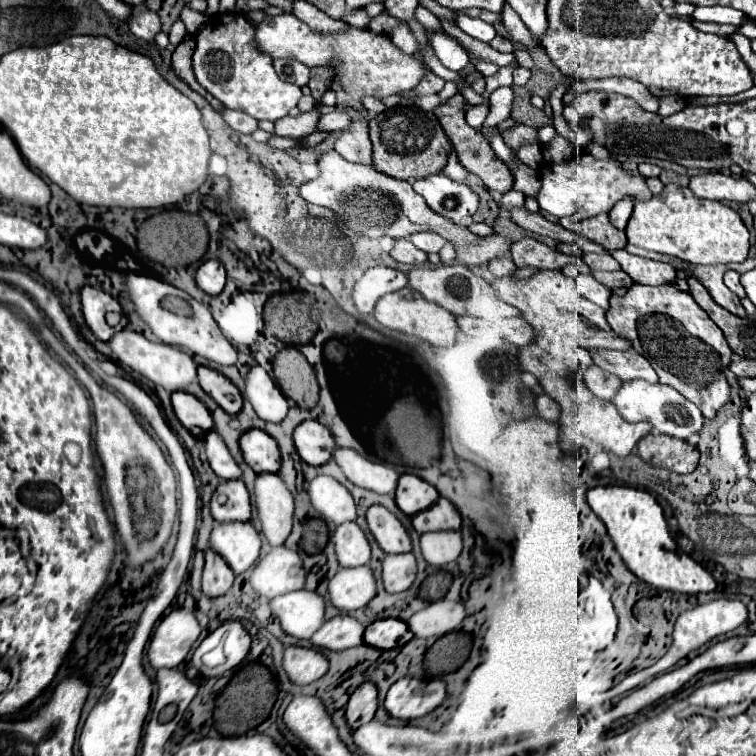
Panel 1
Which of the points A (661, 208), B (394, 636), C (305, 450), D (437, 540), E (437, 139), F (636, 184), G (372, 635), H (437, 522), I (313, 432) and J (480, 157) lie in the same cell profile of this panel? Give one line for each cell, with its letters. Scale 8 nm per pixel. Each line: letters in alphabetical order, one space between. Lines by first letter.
A
B G
C I
D
E
F
H
J

